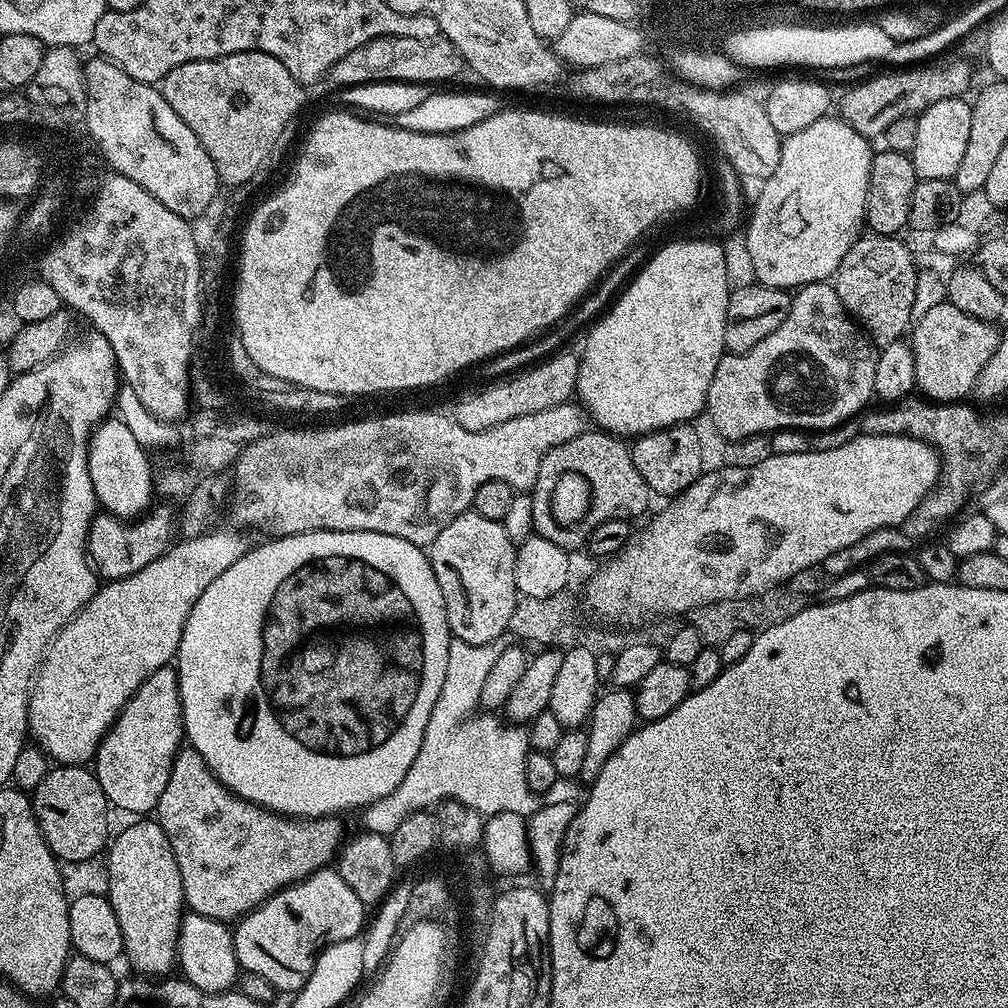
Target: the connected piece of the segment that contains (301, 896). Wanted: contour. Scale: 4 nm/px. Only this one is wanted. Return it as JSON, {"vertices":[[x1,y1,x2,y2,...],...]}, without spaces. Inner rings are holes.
{"vertices":[[332,866,320,868,311,872,304,880,298,880,281,892,274,893,253,912,240,917,232,933,236,961,243,971,262,974,262,978,266,978,266,982,270,982,277,993,295,994,306,986,308,976,314,970,315,962,324,948,359,937,365,931,364,912,366,905,358,898,358,894,354,894,354,890,350,890,350,886,346,886,346,882,342,882,339,871]]}

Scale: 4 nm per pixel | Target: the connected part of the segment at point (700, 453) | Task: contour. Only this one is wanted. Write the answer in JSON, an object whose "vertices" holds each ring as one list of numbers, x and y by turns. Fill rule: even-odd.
{"vertices":[[691,423,672,424,668,428,660,428,657,432,645,432,631,441,634,466,638,466,638,474,648,484,653,493,661,492,665,498,677,496,701,476,705,471,704,448,700,445,700,436,692,429]]}

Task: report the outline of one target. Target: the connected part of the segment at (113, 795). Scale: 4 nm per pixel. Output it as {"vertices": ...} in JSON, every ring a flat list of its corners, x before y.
{"vertices":[[175,667,160,668,129,698,95,754,94,771,109,805,124,812,151,813,170,782,172,763,184,739,179,675]]}

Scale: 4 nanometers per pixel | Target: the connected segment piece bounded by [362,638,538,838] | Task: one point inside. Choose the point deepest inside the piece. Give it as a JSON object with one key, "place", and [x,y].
{"place":[469,756]}

